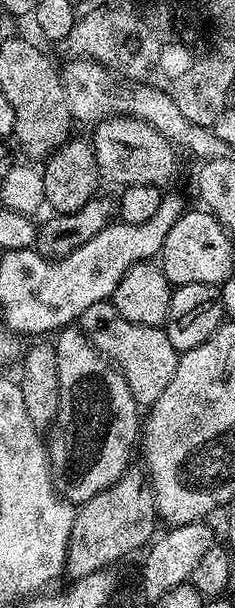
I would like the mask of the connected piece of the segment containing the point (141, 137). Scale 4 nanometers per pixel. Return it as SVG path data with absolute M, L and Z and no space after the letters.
M106 118L95 123L96 131L90 135L90 141L96 149L96 163L100 165L101 175L112 182L117 182L120 188L125 186L159 186L166 184L176 174L176 154L173 143L162 136L149 122L137 118Z

